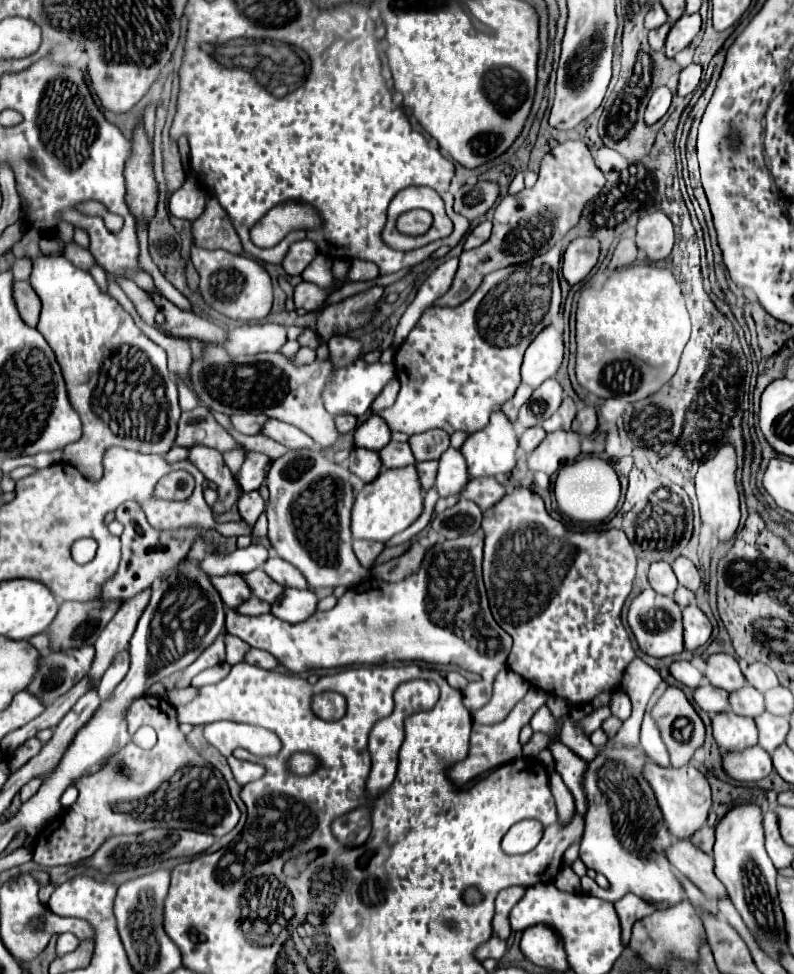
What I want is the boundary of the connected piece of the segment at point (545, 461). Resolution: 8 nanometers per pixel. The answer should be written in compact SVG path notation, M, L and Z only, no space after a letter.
M554 431L528 455L526 465L530 471L556 473L560 465L572 463L580 455L580 437L574 431Z

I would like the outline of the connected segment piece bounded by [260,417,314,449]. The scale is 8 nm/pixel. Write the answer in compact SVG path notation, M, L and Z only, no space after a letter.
M266 419L262 431L262 435L278 441L280 445L288 447L288 449L300 449L300 447L312 447L312 439L308 435L304 435L304 431L292 427L290 423L278 421L278 419Z

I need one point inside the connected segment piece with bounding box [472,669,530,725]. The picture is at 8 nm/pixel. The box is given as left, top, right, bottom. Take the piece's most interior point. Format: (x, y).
(508, 688)

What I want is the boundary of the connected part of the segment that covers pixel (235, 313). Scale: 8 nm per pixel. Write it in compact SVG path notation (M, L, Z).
M192 237L190 259L200 275L202 299L208 305L212 305L216 311L220 311L230 319L240 319L240 321L264 319L270 313L270 305L272 305L270 275L258 261L246 255L232 255L224 249L216 249L216 251L202 249L194 243L194 237Z

